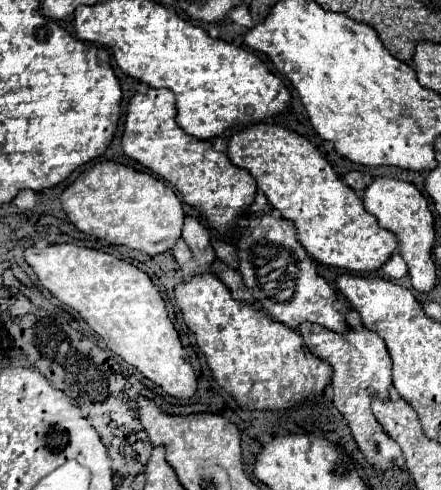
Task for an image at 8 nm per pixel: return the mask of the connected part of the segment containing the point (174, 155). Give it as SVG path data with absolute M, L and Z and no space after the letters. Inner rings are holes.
M147 87L145 93L137 91L131 97L121 145L127 157L169 181L185 197L185 203L201 211L215 229L227 231L233 227L235 217L253 203L257 185L251 173L233 165L225 153L217 153L209 139L195 139L175 123L175 95L169 89ZM193 141L197 141L197 147L189 147Z

